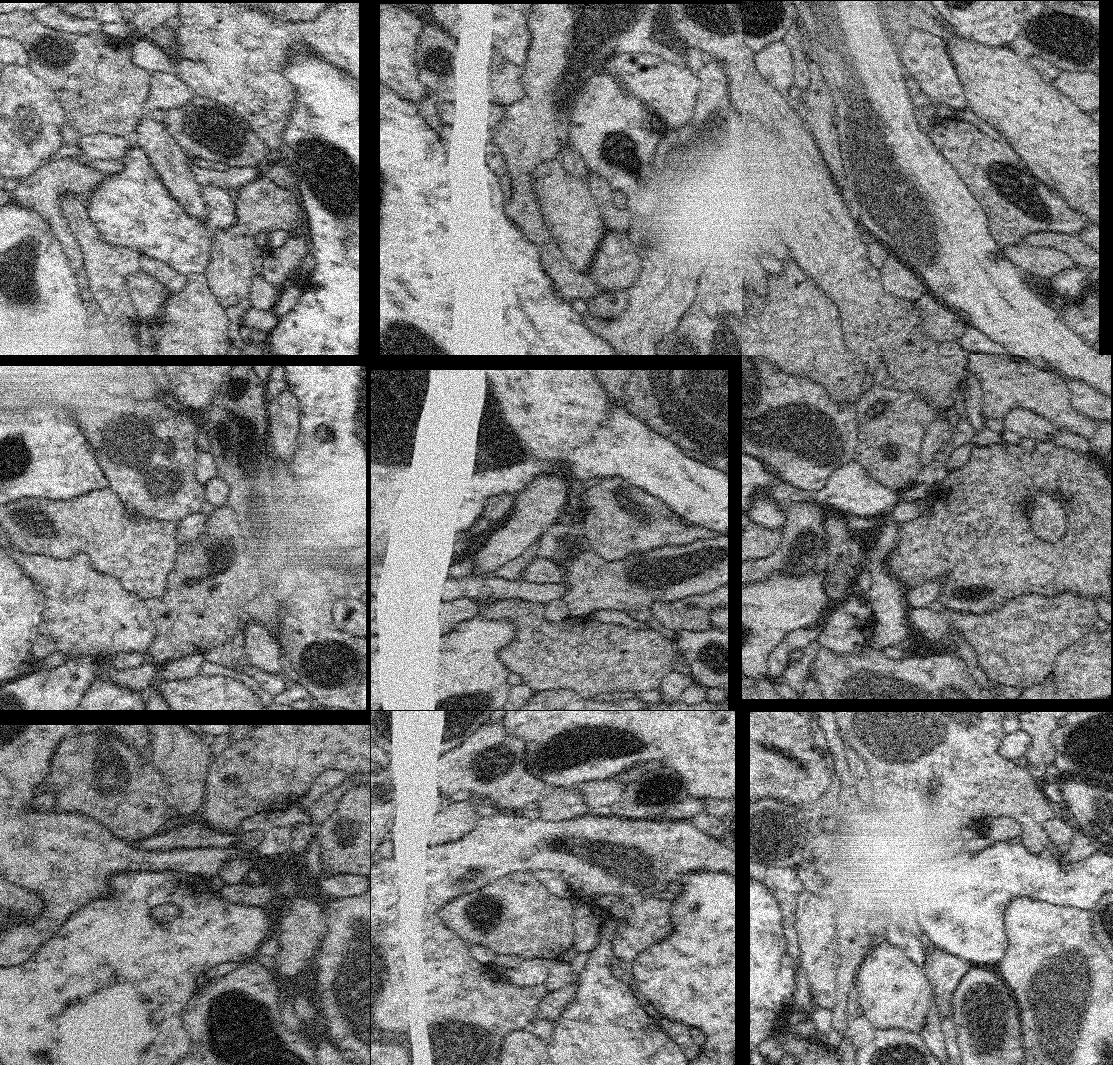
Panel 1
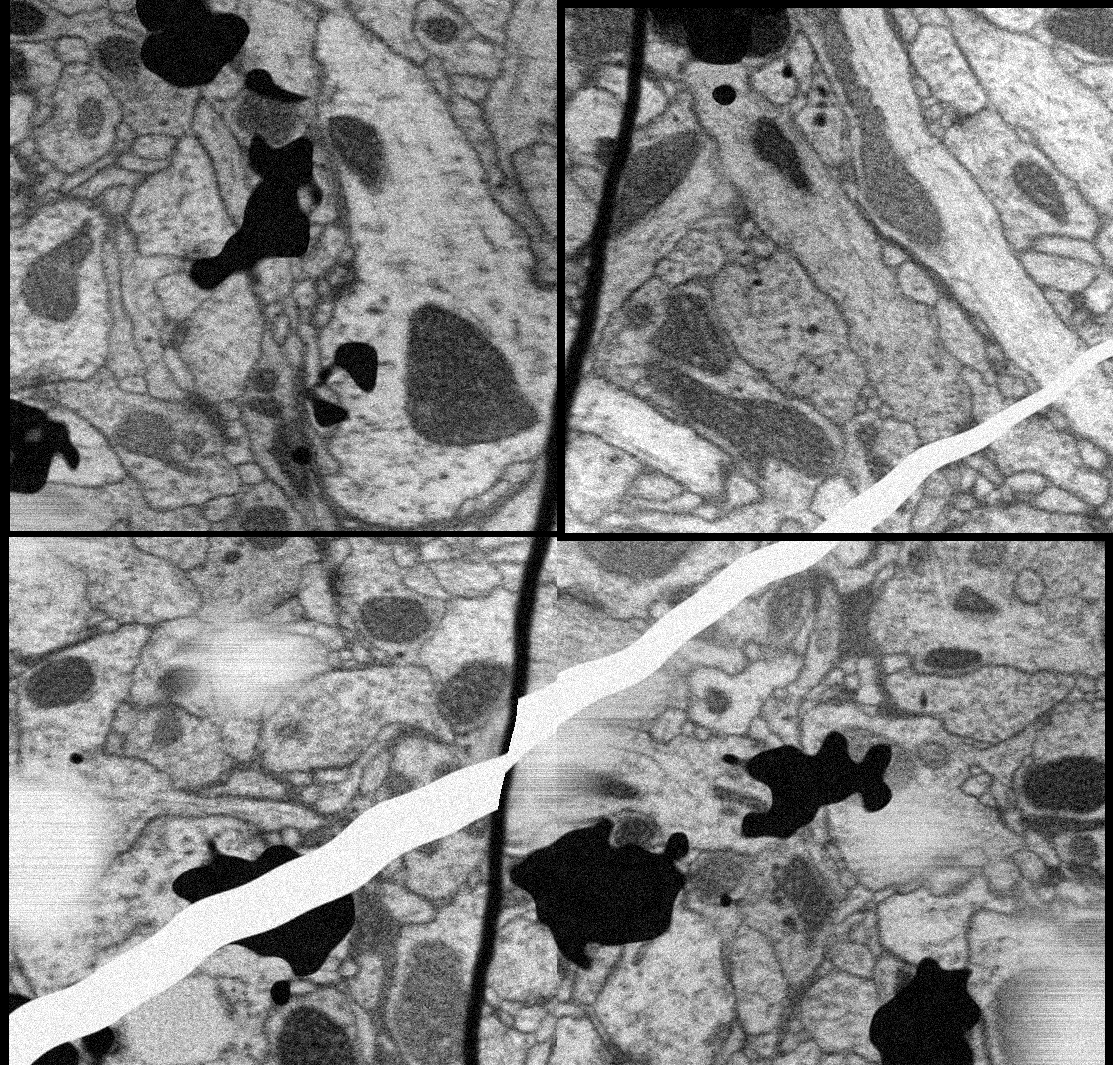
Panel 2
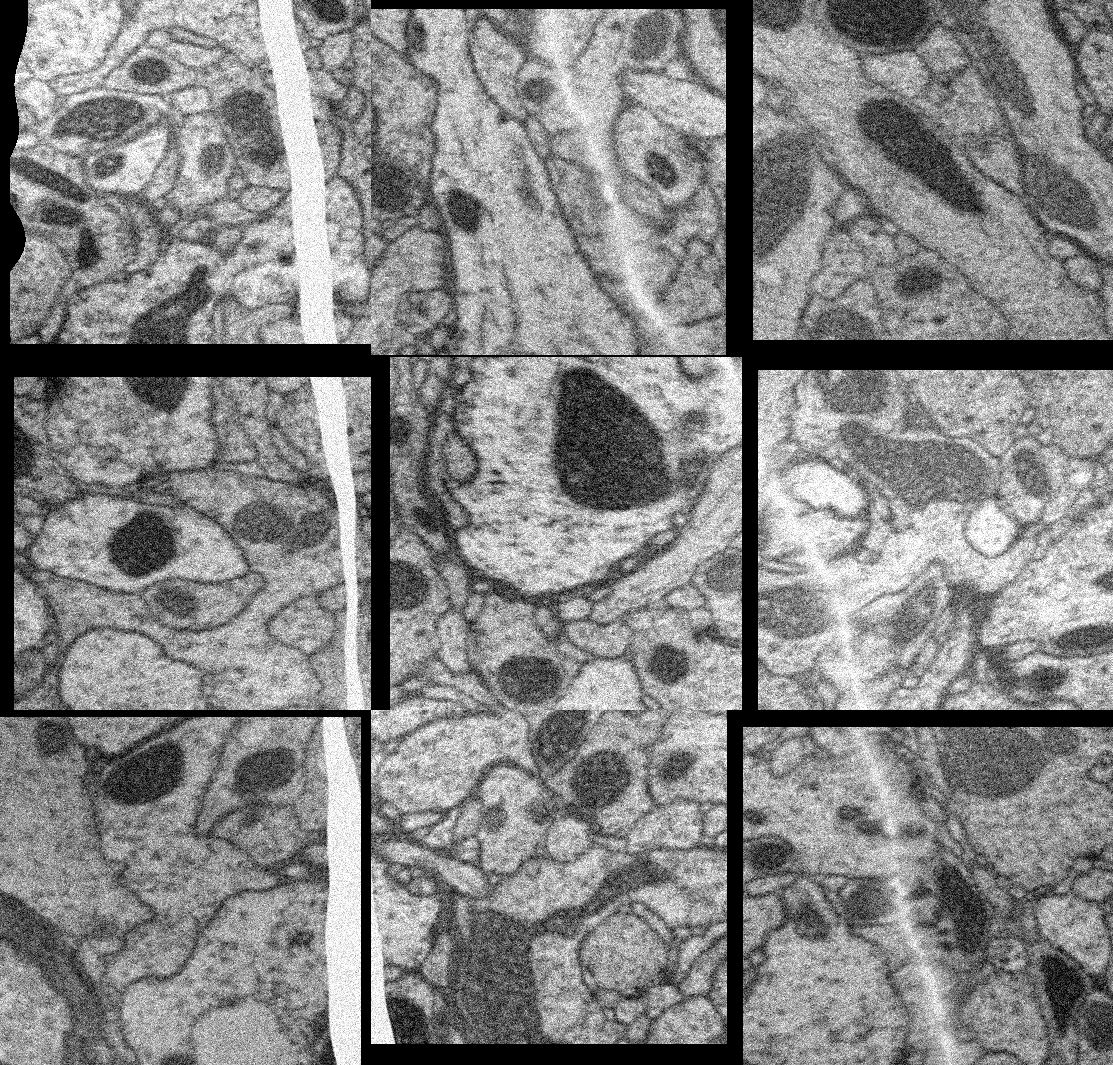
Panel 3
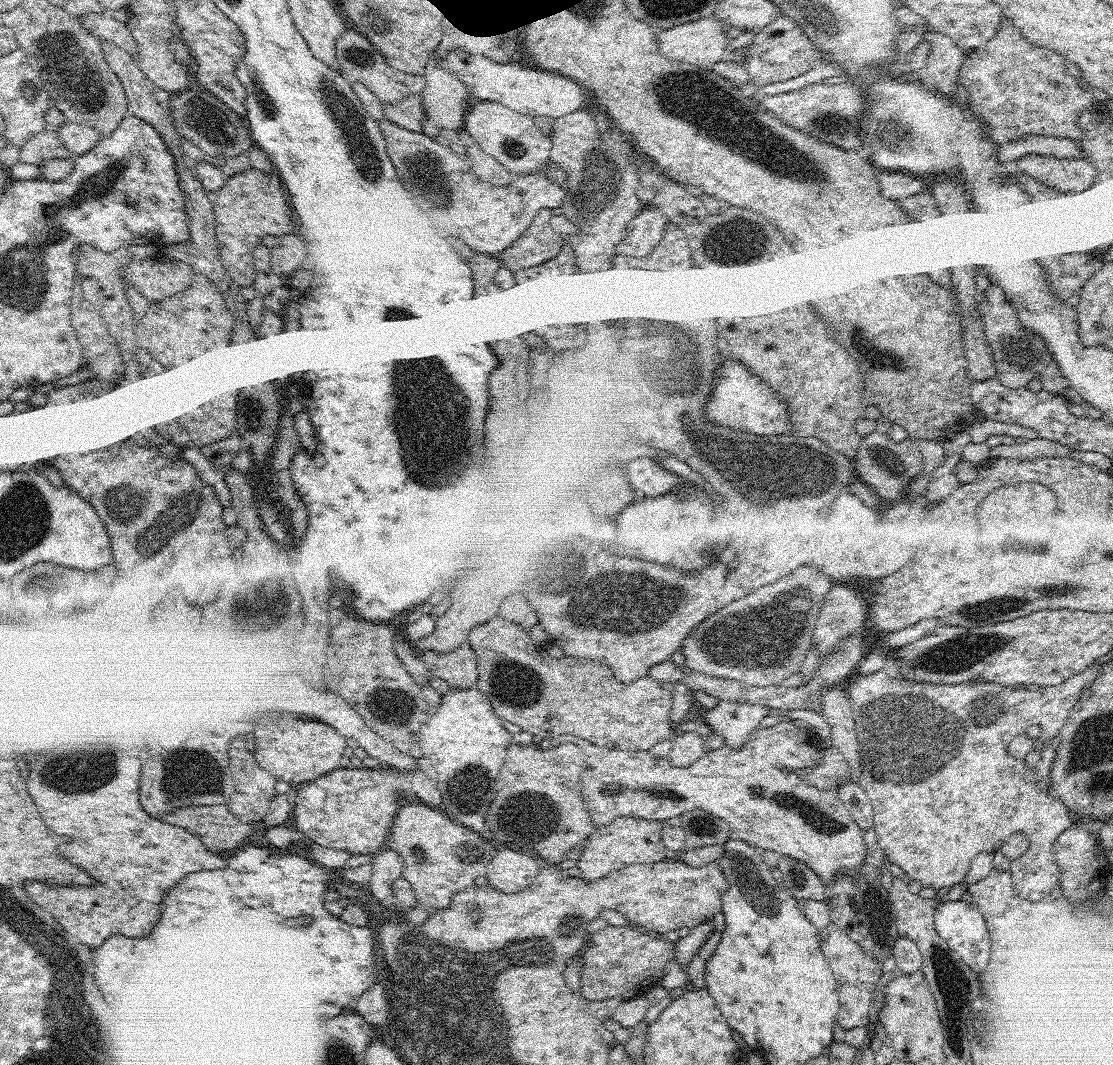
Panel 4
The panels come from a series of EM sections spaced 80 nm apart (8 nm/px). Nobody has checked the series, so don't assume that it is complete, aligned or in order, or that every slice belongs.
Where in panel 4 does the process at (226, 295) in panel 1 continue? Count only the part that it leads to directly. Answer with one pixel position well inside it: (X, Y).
(256, 204)

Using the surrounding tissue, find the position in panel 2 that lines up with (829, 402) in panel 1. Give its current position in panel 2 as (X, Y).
(808, 401)

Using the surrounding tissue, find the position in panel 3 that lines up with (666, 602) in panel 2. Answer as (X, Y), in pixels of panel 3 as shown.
(817, 648)

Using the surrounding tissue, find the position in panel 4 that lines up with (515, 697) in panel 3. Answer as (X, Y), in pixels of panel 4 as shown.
(370, 720)

